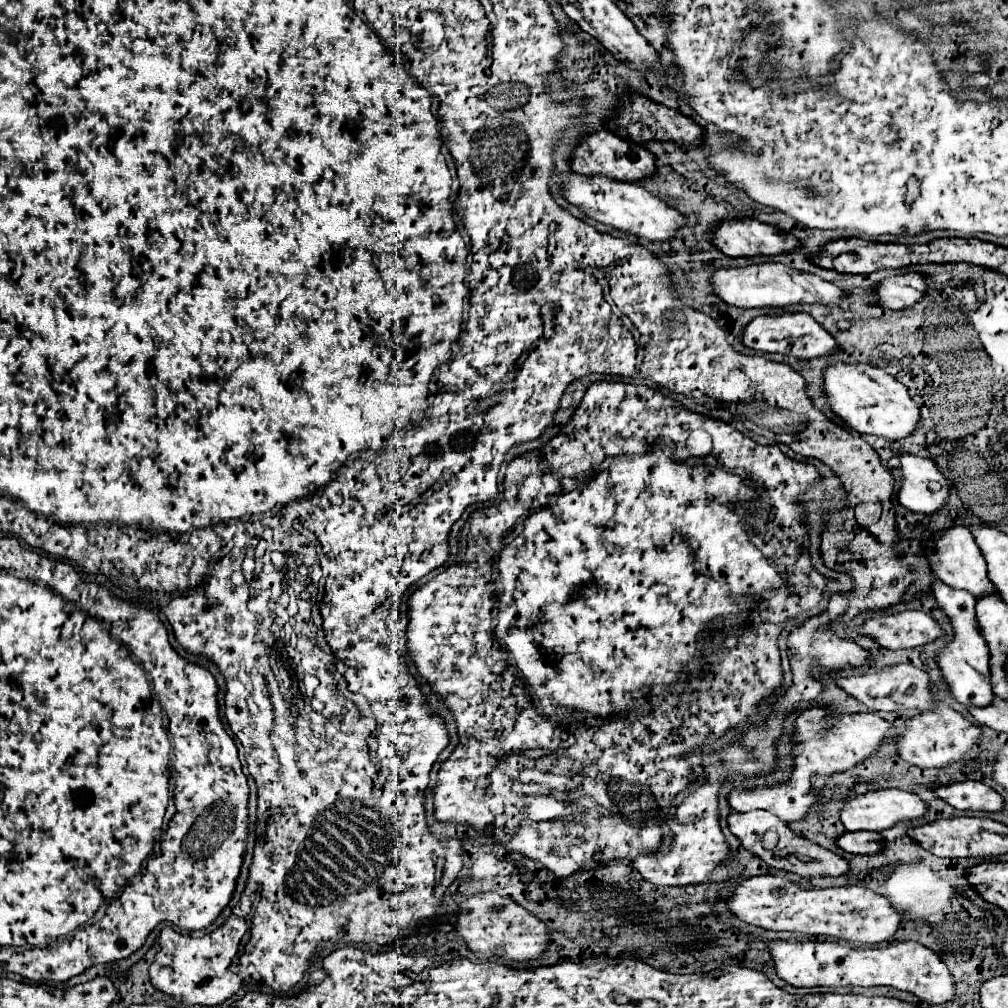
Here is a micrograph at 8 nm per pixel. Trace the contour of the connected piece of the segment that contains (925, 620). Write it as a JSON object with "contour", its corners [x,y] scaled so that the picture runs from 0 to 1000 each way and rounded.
{"contour":[[[895,606],[861,614],[853,628],[863,630],[877,644],[907,644],[937,630],[937,624],[917,606]]]}

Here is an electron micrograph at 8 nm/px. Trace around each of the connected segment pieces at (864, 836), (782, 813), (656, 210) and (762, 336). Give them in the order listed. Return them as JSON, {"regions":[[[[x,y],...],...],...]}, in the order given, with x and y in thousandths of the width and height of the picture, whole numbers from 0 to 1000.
{"regions":[[[[839,824],[837,828],[831,830],[829,836],[831,840],[847,848],[867,848],[877,842],[873,826],[865,826],[865,824],[851,824],[851,826]]],[[[806,701],[800,703],[790,713],[790,725],[788,725],[788,765],[784,773],[778,779],[768,779],[762,783],[730,783],[722,789],[722,797],[728,805],[746,805],[746,803],[758,803],[768,807],[772,813],[786,816],[796,814],[804,803],[808,803],[808,795],[804,791],[808,787],[813,787],[819,779],[821,771],[829,767],[837,767],[847,763],[849,759],[855,759],[865,747],[869,747],[875,737],[879,735],[879,727],[885,725],[885,717],[863,709],[863,707],[851,707],[851,709],[833,709],[825,707],[819,709],[819,705]]],[[[567,172],[560,184],[560,195],[575,205],[583,215],[605,223],[621,233],[645,239],[669,239],[669,233],[681,225],[681,213],[661,203],[657,197],[645,193],[633,182],[613,182],[605,176],[577,176]]],[[[776,311],[776,313],[748,314],[736,330],[736,340],[750,348],[786,352],[786,354],[792,354],[798,358],[808,356],[808,354],[812,356],[812,354],[831,348],[829,336],[813,320],[810,320],[802,311]]]]}

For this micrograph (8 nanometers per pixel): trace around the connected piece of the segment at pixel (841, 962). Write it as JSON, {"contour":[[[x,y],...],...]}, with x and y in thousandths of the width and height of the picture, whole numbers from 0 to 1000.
{"contour":[[[764,934],[772,969],[788,979],[837,979],[837,977],[883,977],[909,987],[923,997],[935,997],[946,991],[948,975],[938,955],[921,939],[909,934],[885,936],[873,941],[845,941],[843,938],[823,934]]]}

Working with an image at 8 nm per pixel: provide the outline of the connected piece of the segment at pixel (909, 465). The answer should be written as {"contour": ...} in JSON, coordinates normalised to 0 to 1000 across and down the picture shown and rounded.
{"contour":[[[895,451],[893,463],[897,479],[891,489],[891,497],[907,509],[925,511],[938,501],[942,491],[942,479],[925,455],[909,451]]]}

